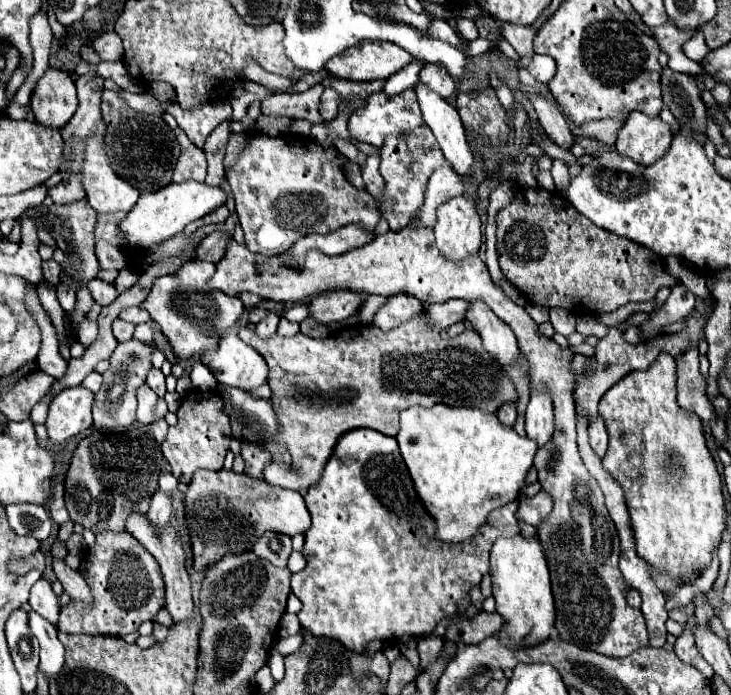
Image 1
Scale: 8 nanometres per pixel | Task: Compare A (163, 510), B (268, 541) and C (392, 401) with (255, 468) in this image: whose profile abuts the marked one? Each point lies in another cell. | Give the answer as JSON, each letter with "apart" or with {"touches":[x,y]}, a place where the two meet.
{"A":"apart","B":"apart","C":{"touches":[264,466]}}

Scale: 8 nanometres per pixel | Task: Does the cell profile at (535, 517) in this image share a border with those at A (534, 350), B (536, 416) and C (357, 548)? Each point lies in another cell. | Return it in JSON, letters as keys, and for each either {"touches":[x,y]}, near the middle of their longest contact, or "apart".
{"A":{"touches":[552,506]},"B":"apart","C":{"touches":[517,509]}}

